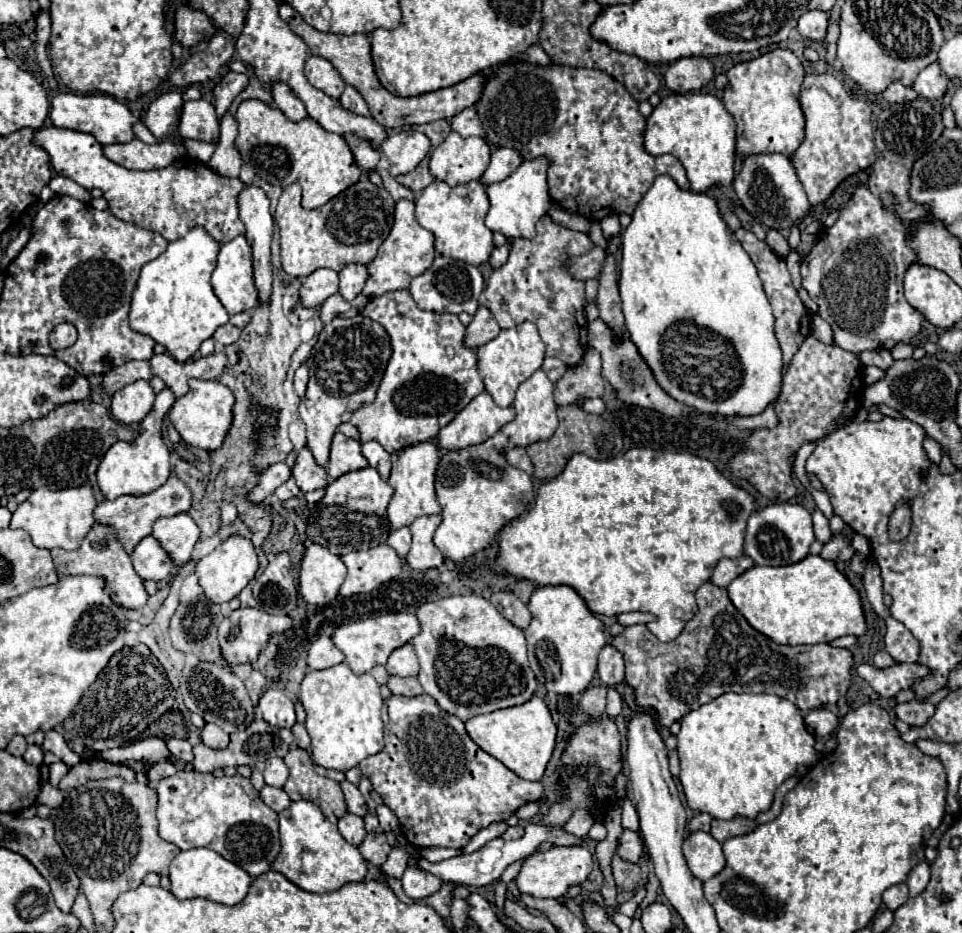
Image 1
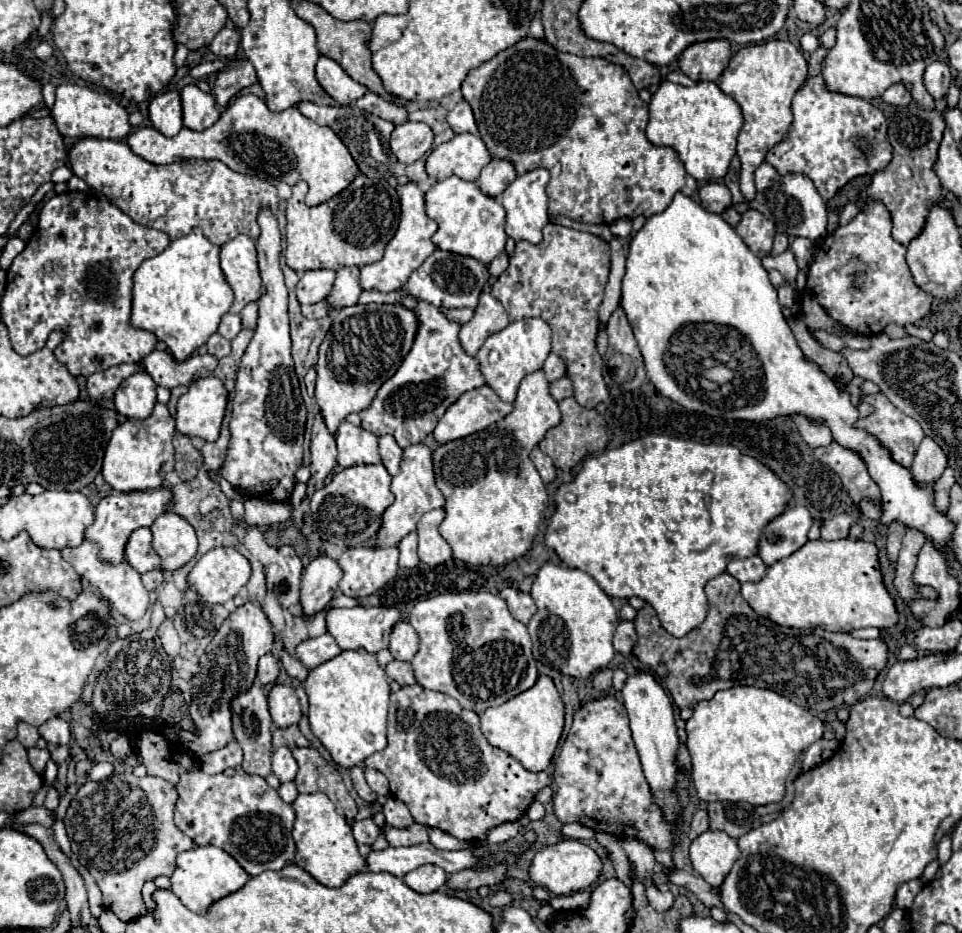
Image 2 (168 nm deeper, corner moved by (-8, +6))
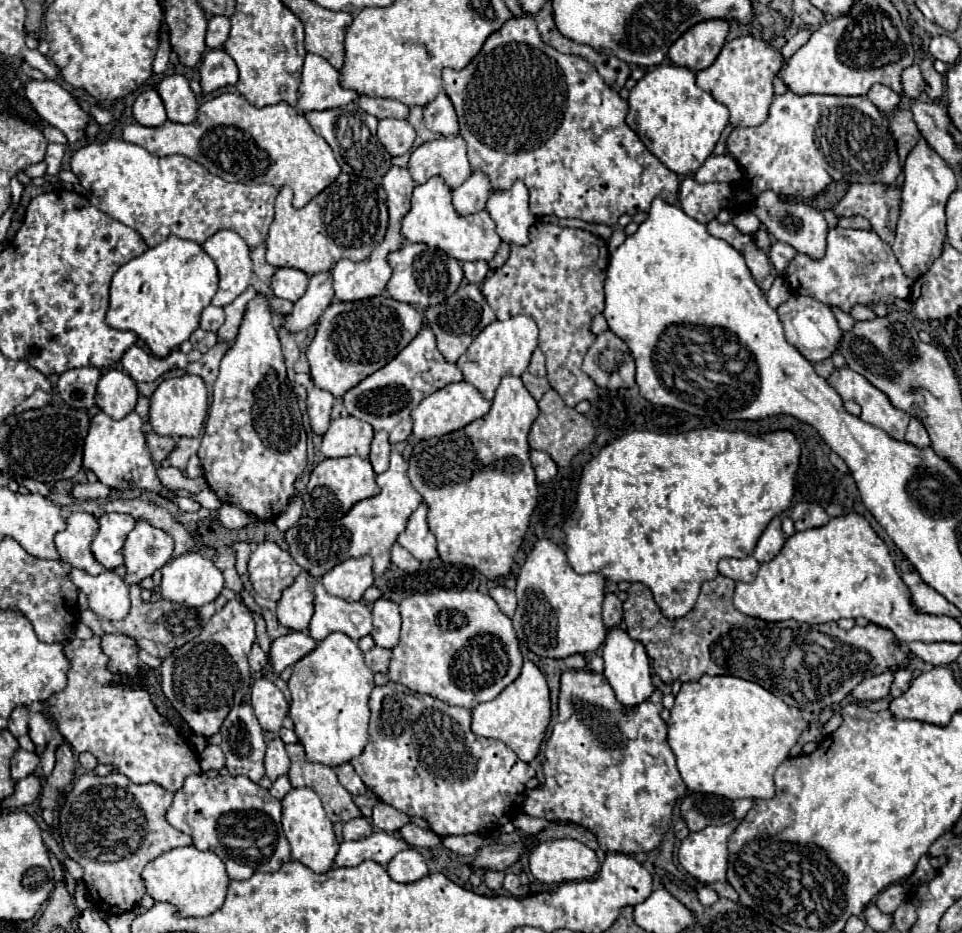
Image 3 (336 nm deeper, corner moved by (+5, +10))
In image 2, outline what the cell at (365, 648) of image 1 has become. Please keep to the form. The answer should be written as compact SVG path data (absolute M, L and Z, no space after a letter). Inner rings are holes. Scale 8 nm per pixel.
M366 606L334 608L326 614L328 632L334 636L334 640L338 642L338 646L342 650L360 650L360 648L364 648L370 654L378 654L380 650L388 648L390 630L402 620L406 620L404 612L400 612L398 608L384 608L384 606L380 606L380 608L366 608Z

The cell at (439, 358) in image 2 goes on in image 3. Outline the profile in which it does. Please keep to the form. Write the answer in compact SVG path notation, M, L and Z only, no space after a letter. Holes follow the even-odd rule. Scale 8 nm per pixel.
M423 326L421 332L415 336L415 340L411 340L411 344L405 350L401 350L387 366L383 366L381 370L373 372L365 380L361 380L357 386L347 390L343 404L351 416L369 422L375 432L387 430L389 442L395 444L395 442L407 440L411 434L413 422L409 414L413 406L417 406L423 398L437 392L439 388L453 382L461 382L461 380L463 380L463 374L457 368L457 364L449 364L443 358L443 354L435 346L433 332L429 330L429 326Z

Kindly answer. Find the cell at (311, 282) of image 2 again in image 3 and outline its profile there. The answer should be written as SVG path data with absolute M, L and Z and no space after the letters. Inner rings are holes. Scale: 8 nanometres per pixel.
M277 268L271 278L271 290L277 298L285 298L289 302L299 300L309 284L309 276L295 268Z

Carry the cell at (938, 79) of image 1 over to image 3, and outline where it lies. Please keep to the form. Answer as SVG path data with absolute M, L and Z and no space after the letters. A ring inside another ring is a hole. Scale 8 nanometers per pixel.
M913 64L913 66L909 66L907 70L903 70L903 74L901 74L901 84L903 84L901 96L907 98L907 100L917 100L917 98L923 94L923 90L925 90L925 80L923 80L923 76L921 76L919 66Z

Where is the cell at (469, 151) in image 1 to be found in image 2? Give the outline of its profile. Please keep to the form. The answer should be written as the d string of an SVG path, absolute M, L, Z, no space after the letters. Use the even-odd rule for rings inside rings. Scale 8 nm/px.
M456 134L450 142L440 144L426 160L426 172L434 180L458 176L462 180L478 180L480 170L492 160L482 138L474 134Z

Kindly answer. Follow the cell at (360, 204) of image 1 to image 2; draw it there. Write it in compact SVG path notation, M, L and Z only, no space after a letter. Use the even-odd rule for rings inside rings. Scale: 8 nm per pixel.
M360 174L348 188L344 188L338 196L330 198L324 204L306 206L304 196L306 182L298 182L296 186L292 186L290 200L286 200L286 264L292 270L302 274L316 268L362 268L382 258L384 248L392 240L400 220L400 200L396 188L380 180L374 182L368 176Z

